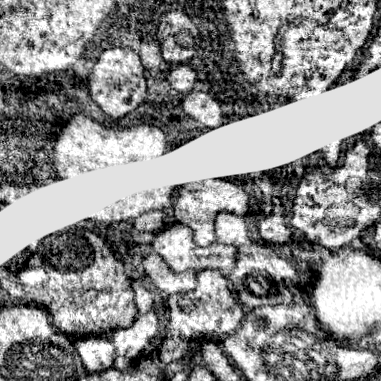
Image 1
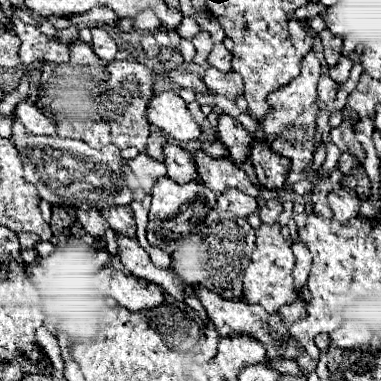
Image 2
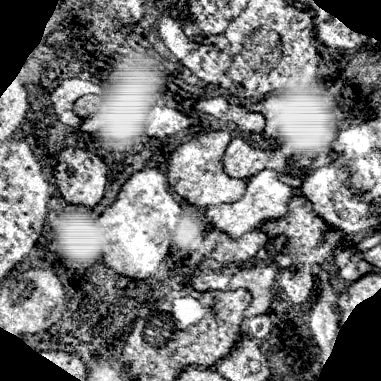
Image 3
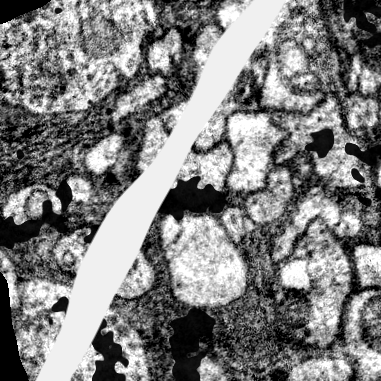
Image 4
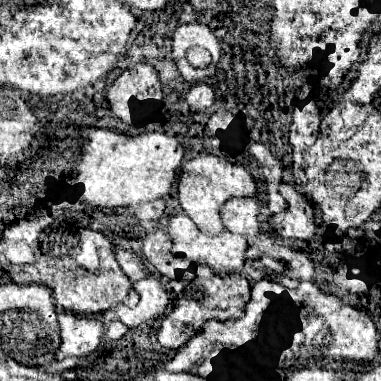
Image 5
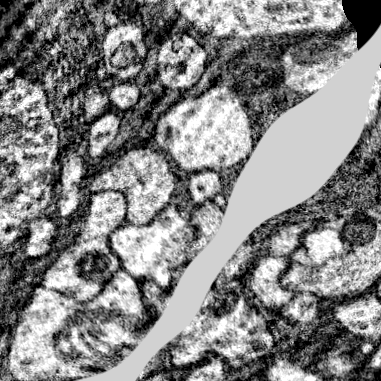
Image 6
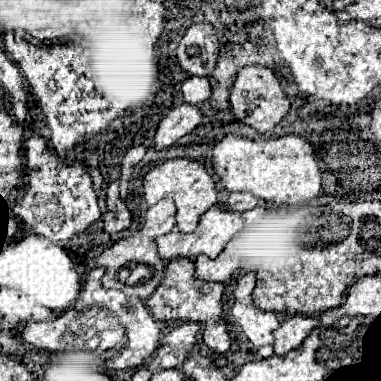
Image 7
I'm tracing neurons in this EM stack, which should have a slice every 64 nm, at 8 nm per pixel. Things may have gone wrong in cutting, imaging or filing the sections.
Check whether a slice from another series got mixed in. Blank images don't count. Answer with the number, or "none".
2

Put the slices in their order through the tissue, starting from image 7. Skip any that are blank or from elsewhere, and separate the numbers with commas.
7, 1, 5, 3, 4, 6

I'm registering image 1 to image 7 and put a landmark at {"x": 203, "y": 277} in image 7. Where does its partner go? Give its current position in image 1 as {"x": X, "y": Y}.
{"x": 183, "y": 291}

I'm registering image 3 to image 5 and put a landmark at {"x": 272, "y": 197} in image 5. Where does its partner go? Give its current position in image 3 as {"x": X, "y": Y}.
{"x": 242, "y": 127}

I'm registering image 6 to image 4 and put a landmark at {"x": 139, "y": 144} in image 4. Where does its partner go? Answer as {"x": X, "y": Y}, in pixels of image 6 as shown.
{"x": 114, "y": 161}

